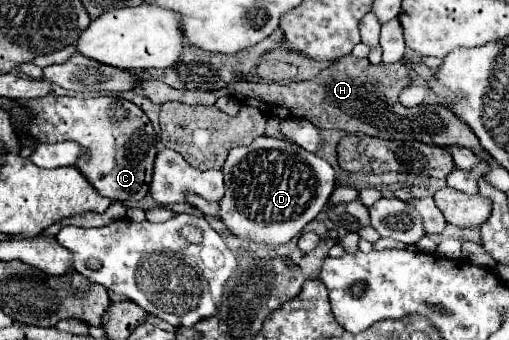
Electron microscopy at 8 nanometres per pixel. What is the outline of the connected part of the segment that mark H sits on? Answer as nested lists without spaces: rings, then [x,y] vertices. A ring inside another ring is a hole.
[[[345,56],[341,60],[335,60],[331,66],[321,70],[315,78],[303,80],[303,82],[291,82],[291,84],[253,84],[253,82],[237,82],[229,84],[227,88],[221,88],[217,92],[183,92],[169,88],[167,84],[161,84],[153,78],[143,78],[143,82],[137,86],[149,100],[155,104],[165,104],[171,100],[187,102],[187,104],[215,104],[221,96],[233,96],[241,104],[257,106],[267,116],[277,118],[305,118],[313,122],[317,128],[325,130],[345,130],[345,132],[361,132],[367,136],[387,138],[387,140],[419,140],[431,146],[465,146],[473,150],[481,160],[487,160],[489,154],[481,148],[477,136],[473,130],[459,122],[459,118],[445,108],[445,106],[431,106],[431,104],[419,104],[415,108],[405,108],[399,102],[399,94],[411,84],[409,76],[411,68],[405,60],[397,60],[393,64],[379,64],[373,66],[367,58],[355,58]]]

